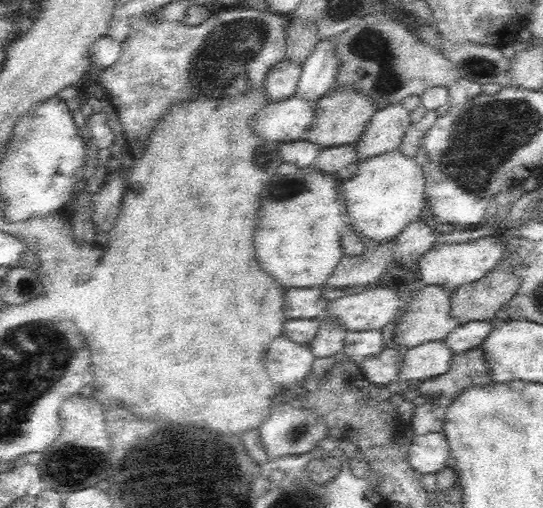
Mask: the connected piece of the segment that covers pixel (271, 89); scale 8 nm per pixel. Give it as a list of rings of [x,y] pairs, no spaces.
[[[286,59],[274,65],[262,87],[269,102],[284,101],[295,95],[301,71],[302,66]]]

